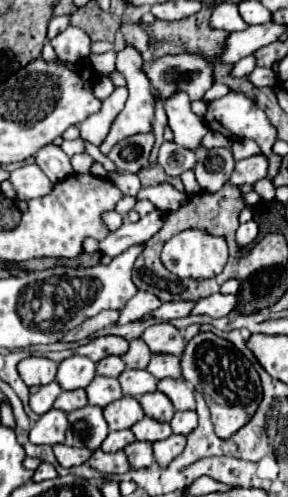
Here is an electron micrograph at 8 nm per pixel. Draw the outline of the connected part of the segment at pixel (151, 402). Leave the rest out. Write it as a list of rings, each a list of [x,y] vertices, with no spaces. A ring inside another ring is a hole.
[[[155,390],[155,392],[149,392],[149,394],[139,396],[137,400],[143,406],[145,416],[155,418],[155,420],[161,420],[161,422],[171,422],[173,414],[175,414],[175,408],[171,406],[171,400],[163,392],[157,392]]]

